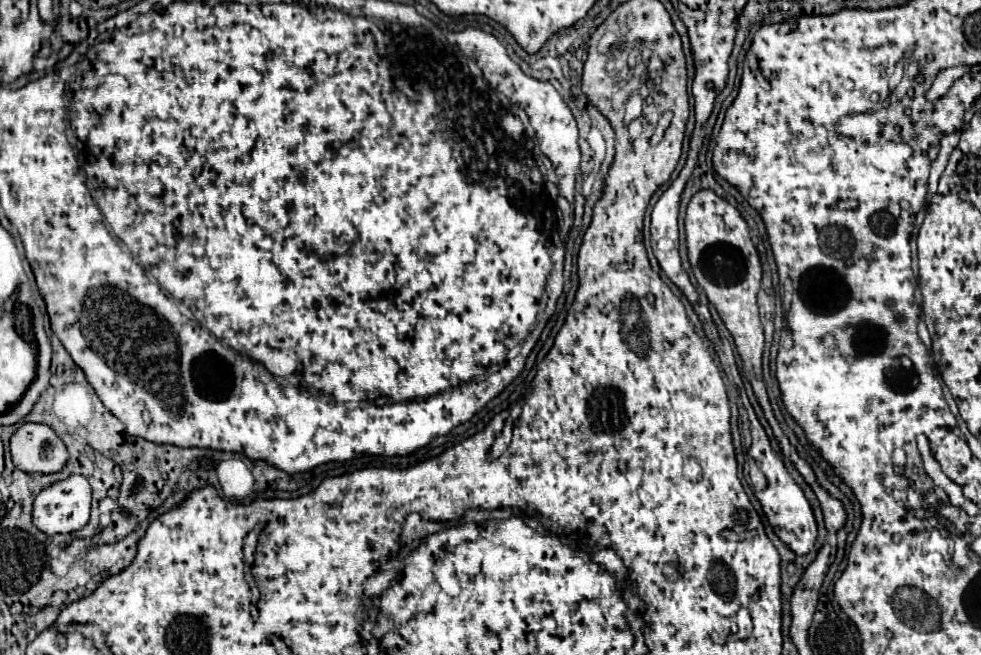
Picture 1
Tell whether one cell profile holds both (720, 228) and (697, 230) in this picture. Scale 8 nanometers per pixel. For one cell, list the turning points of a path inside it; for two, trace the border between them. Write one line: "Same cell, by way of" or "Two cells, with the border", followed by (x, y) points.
Same cell, by way of (718, 234), (703, 235)

